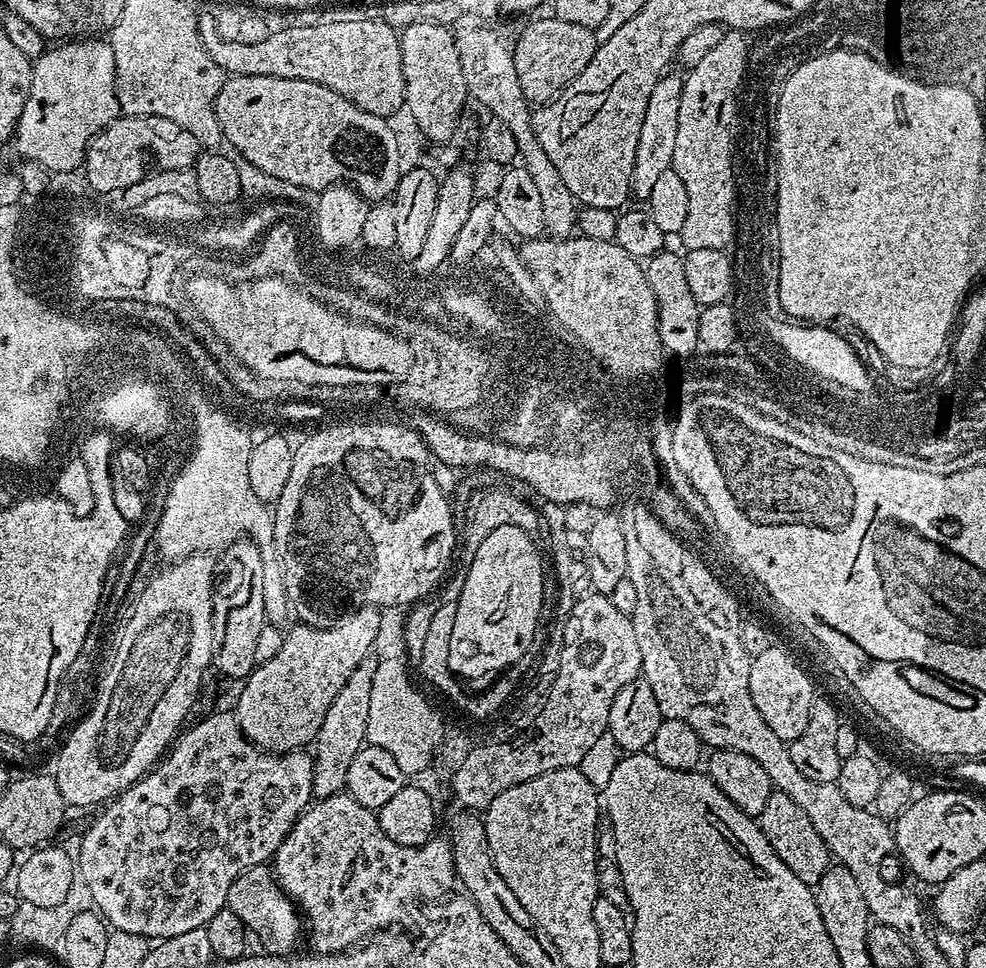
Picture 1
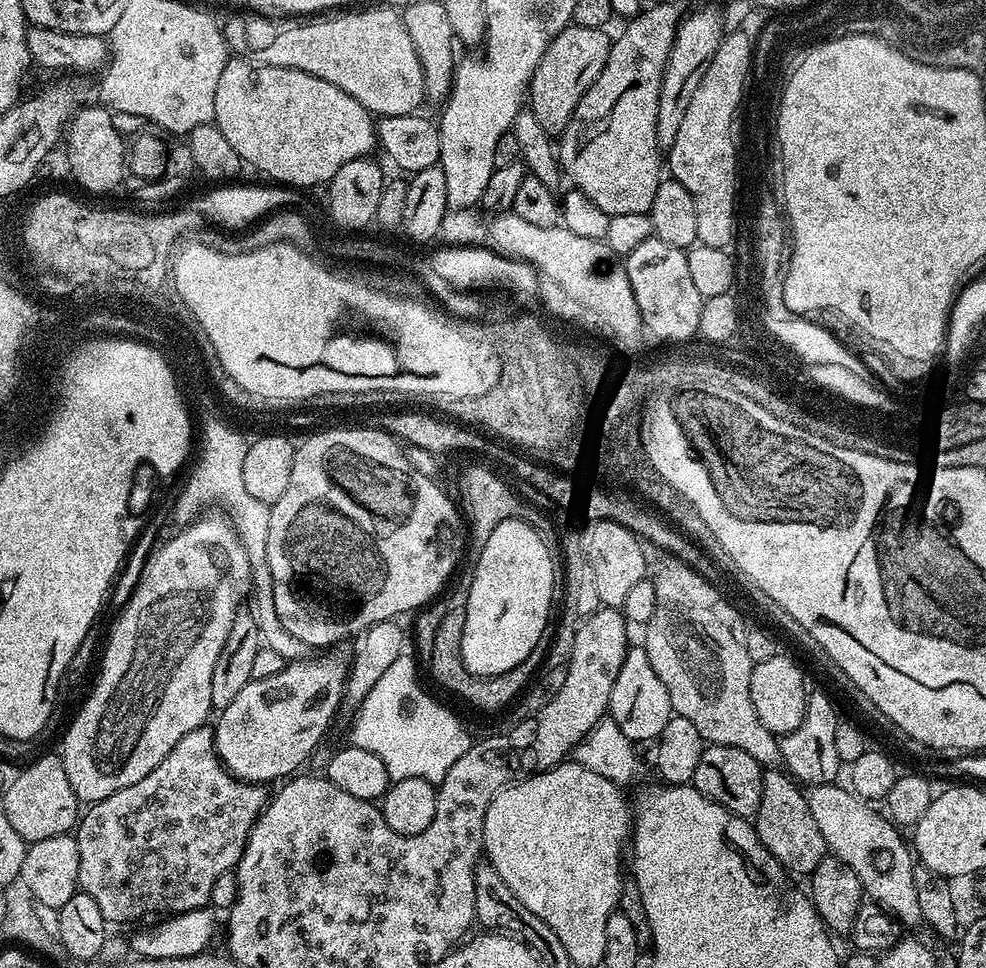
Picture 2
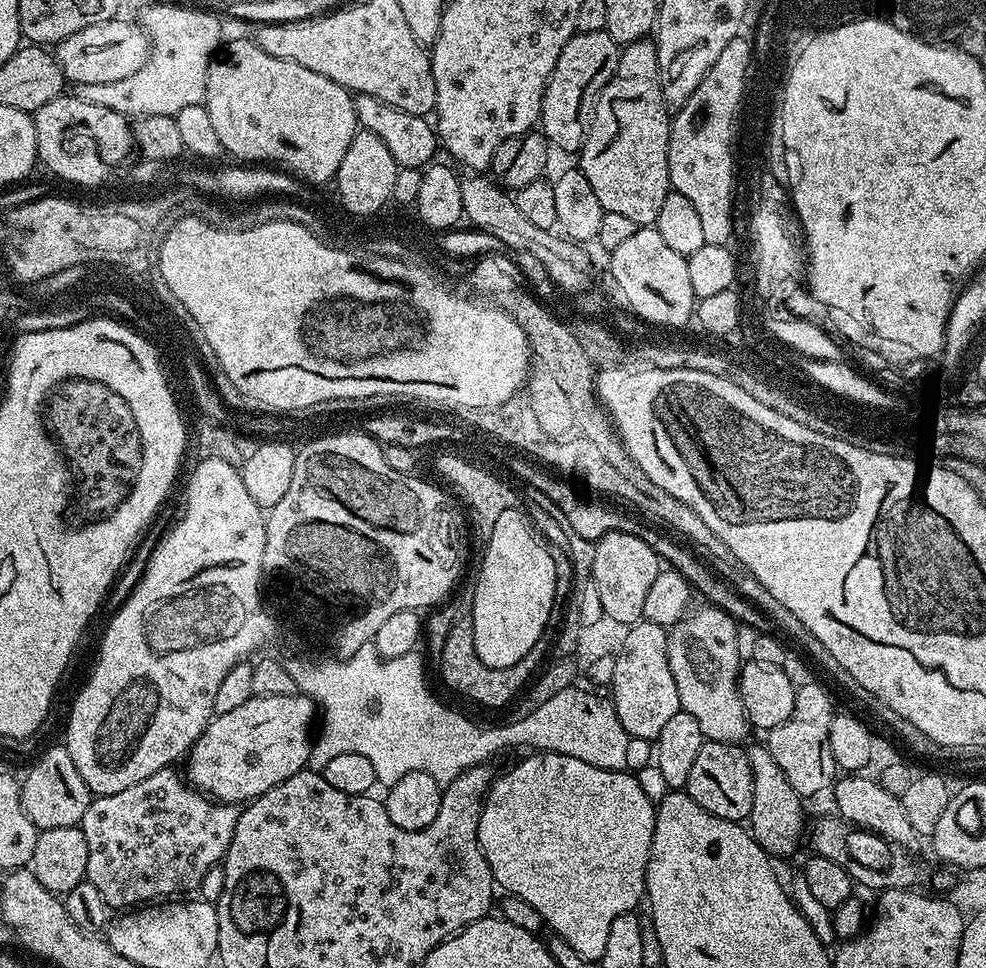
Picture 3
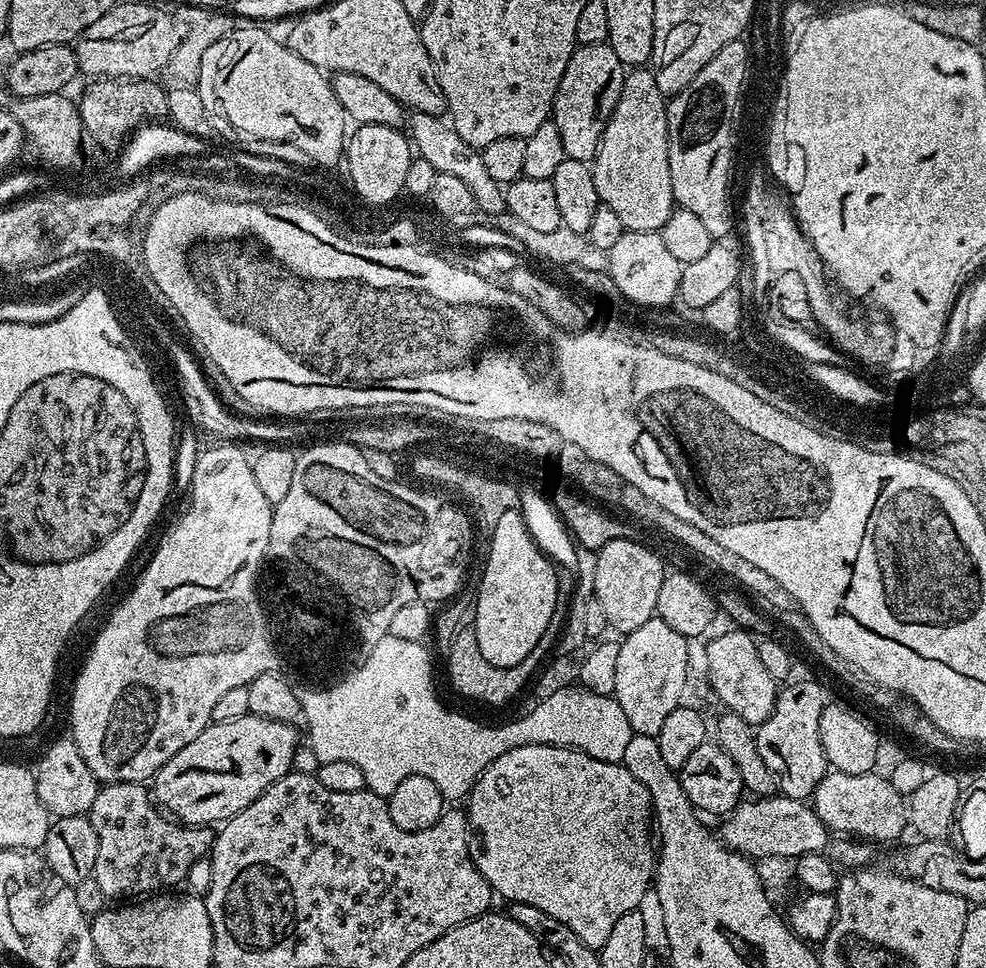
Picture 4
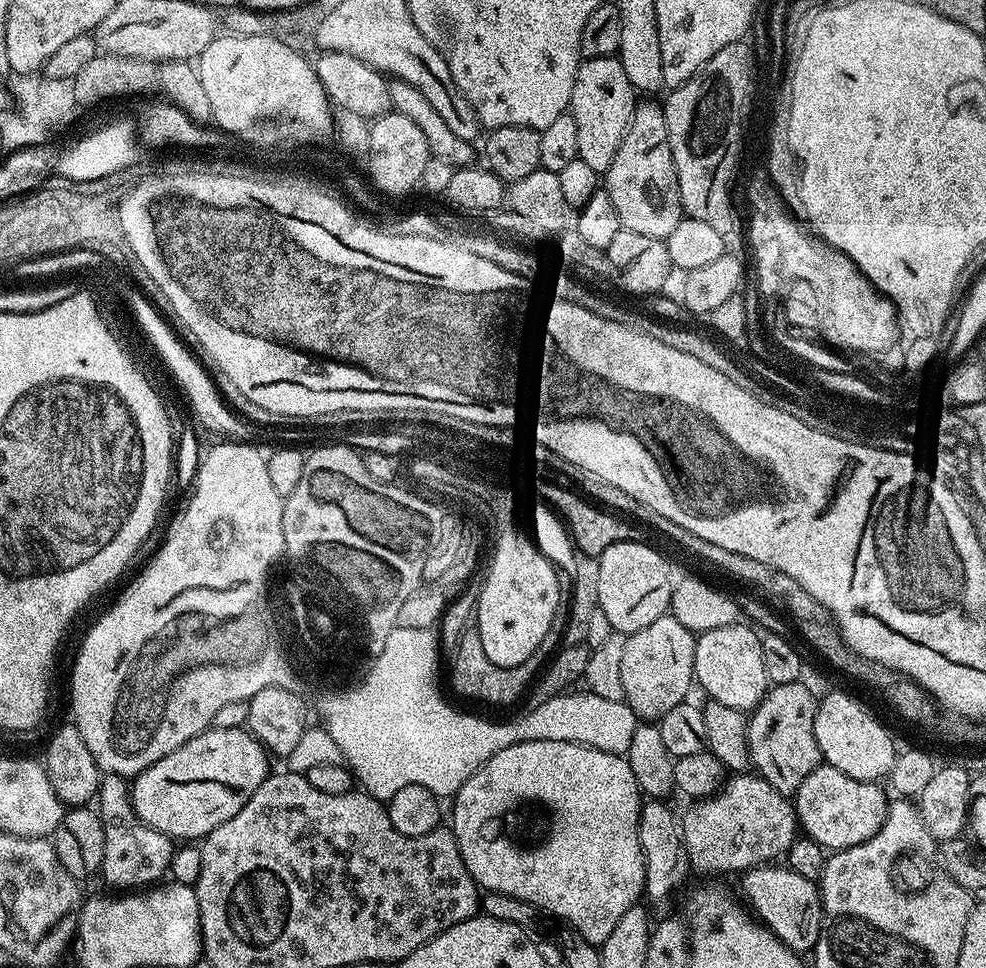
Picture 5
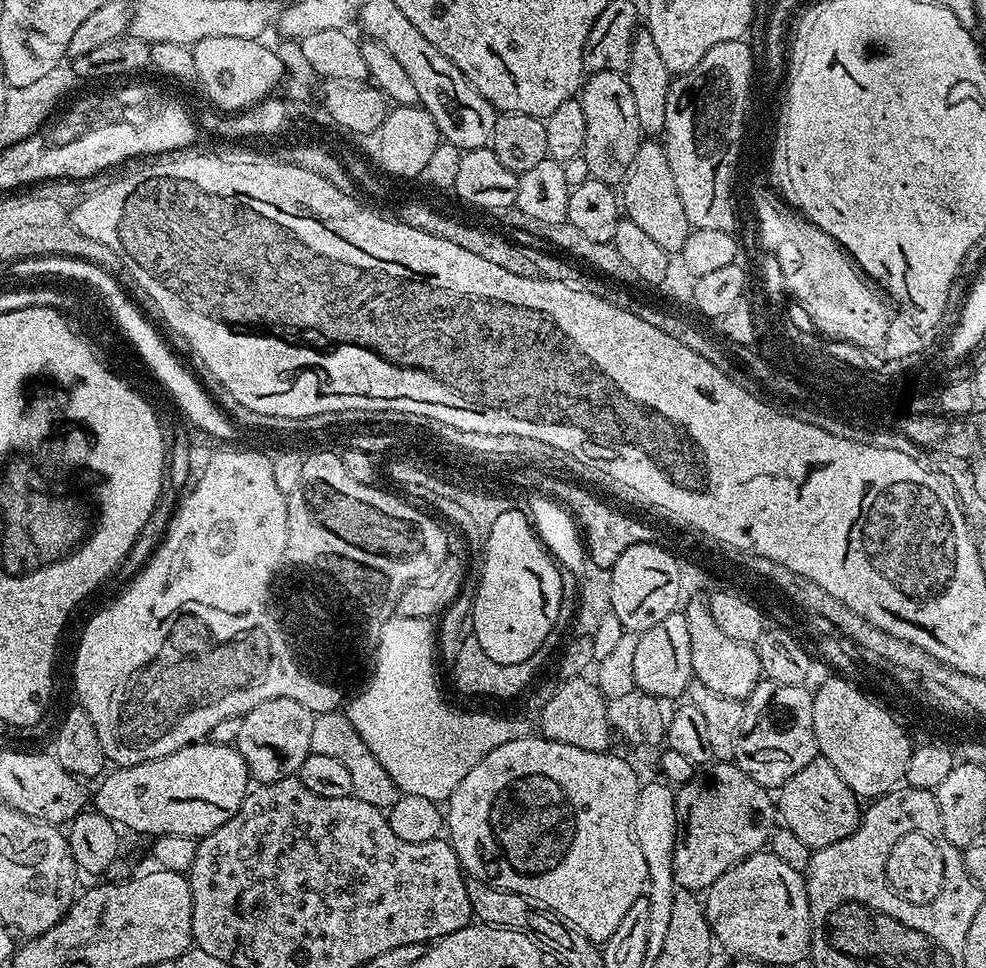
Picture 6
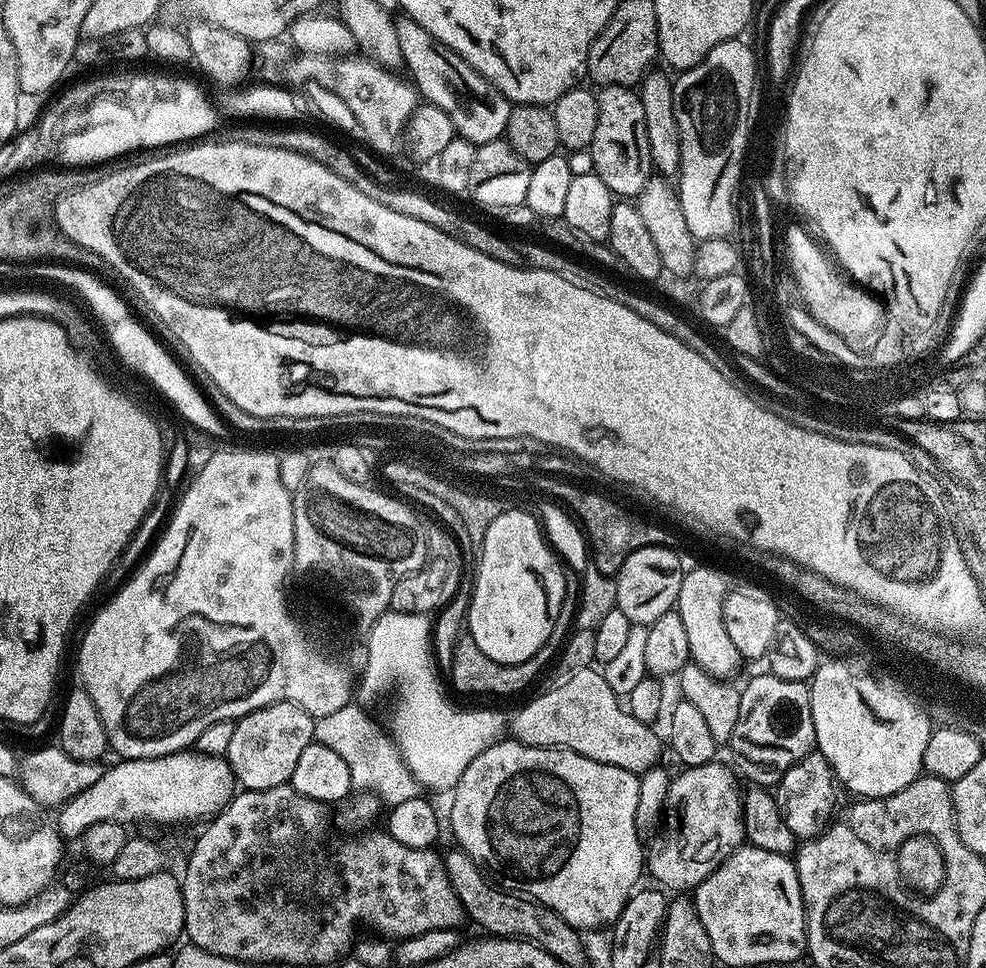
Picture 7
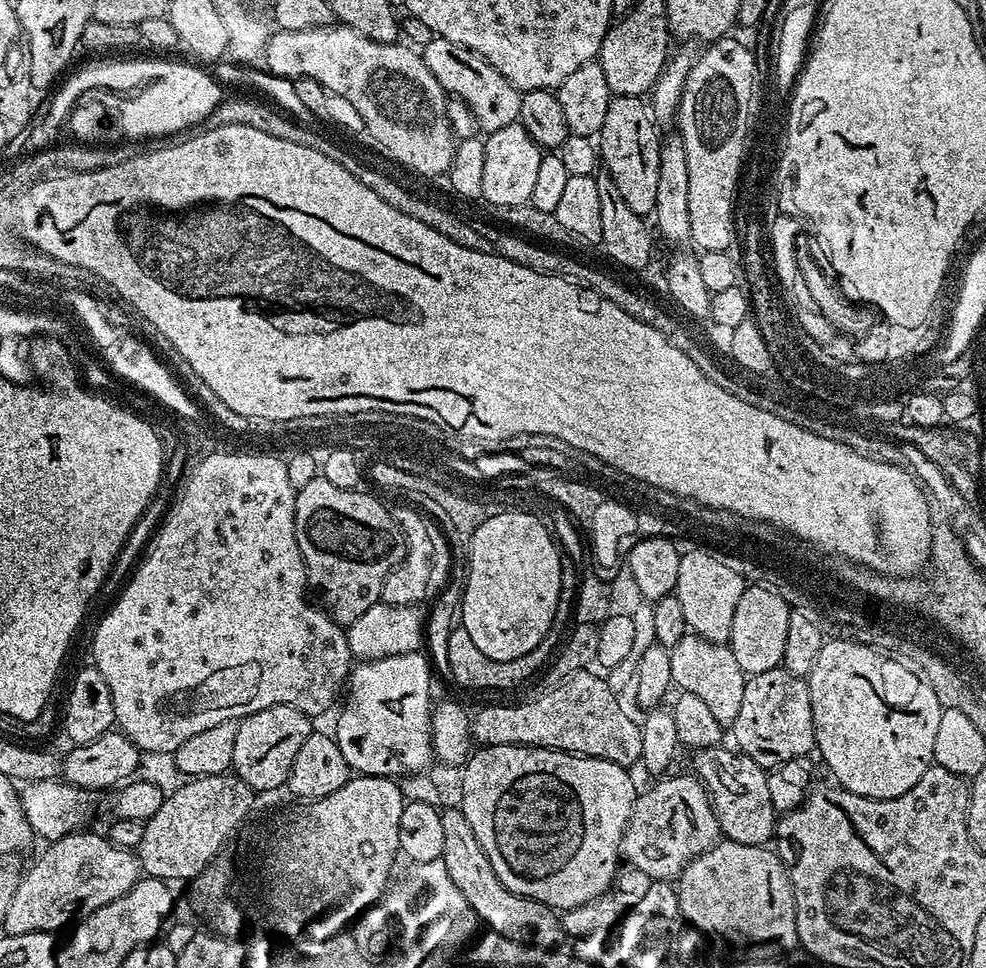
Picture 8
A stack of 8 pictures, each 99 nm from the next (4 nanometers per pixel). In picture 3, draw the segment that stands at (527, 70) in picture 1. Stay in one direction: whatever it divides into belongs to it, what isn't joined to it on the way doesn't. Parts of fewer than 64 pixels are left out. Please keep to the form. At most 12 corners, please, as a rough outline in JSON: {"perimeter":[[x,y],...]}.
{"perimeter":[[608,31],[562,46],[542,94],[539,131],[579,153],[588,87],[618,70]]}

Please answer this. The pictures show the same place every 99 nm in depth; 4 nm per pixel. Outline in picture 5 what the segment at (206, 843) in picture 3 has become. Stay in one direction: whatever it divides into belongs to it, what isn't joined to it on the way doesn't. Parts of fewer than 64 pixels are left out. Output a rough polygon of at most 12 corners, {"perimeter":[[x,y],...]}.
{"perimeter":[[107,773],[96,795],[100,874],[136,890],[165,879],[173,837],[146,826],[127,781]]}

